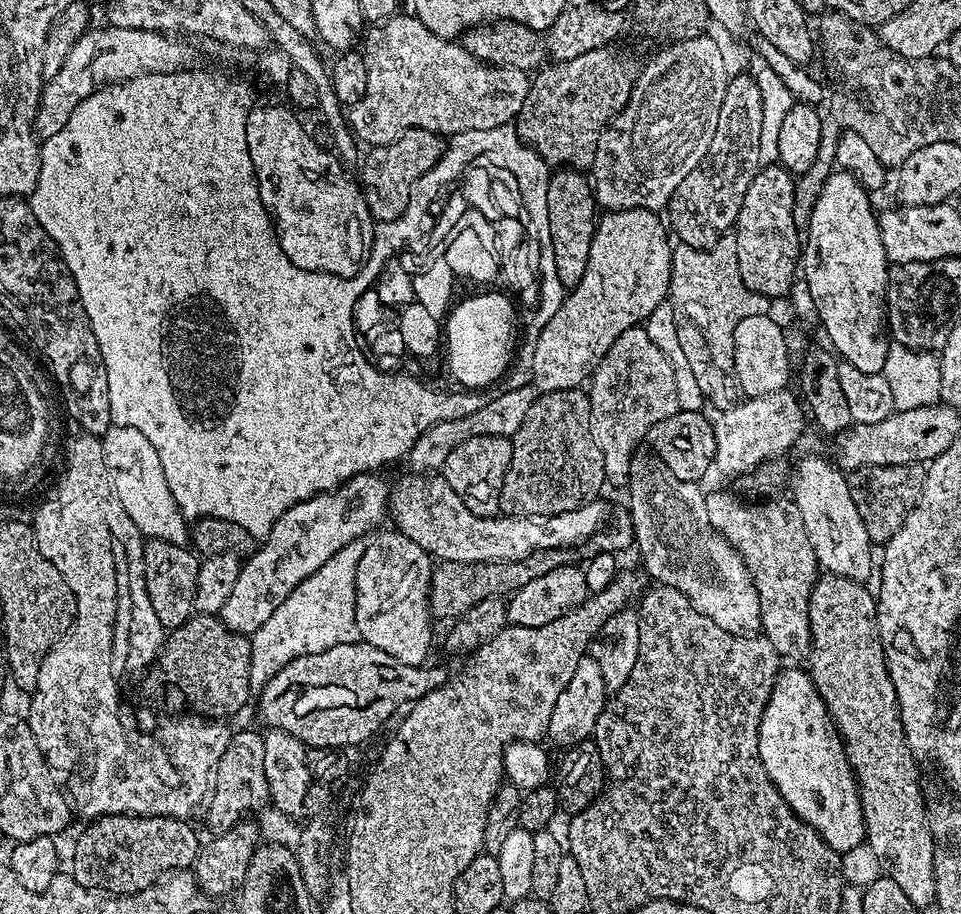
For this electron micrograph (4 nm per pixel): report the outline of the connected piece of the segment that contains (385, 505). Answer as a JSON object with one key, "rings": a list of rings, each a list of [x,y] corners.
{"rings":[[[376,472],[354,475],[335,491],[323,492],[306,502],[296,503],[282,514],[255,554],[247,557],[241,565],[230,598],[218,614],[223,624],[228,629],[251,636],[268,621],[290,592],[325,564],[330,556],[348,542],[363,539],[379,529],[380,522],[387,517],[391,495],[389,483],[379,476]]]}

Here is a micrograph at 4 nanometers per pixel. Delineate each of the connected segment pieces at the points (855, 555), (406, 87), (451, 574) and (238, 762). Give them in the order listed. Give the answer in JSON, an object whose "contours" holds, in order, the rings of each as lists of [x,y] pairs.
{"contours":[[[[808,456],[800,464],[800,473],[792,484],[790,496],[798,506],[798,514],[802,514],[802,526],[806,526],[819,567],[833,576],[845,576],[861,582],[868,582],[871,576],[873,579],[874,545],[866,534],[866,526],[862,526],[862,517],[858,515],[858,506],[854,506],[854,498],[850,498],[848,476],[831,459]]],[[[414,14],[389,16],[379,26],[369,27],[363,42],[366,94],[351,105],[348,120],[353,134],[368,146],[387,144],[407,128],[430,130],[449,138],[466,130],[512,124],[522,102],[526,102],[529,73],[481,62],[465,50],[463,43],[444,40],[426,30]]],[[[548,548],[545,552],[535,552],[521,560],[502,562],[450,562],[439,561],[432,569],[432,582],[428,586],[428,607],[437,621],[461,616],[470,606],[478,606],[486,598],[509,597],[526,582],[534,582],[536,576],[546,574],[563,564],[573,563],[573,553],[568,550]]],[[[236,732],[231,744],[222,754],[214,773],[214,787],[206,800],[209,833],[219,834],[230,830],[245,819],[247,812],[256,812],[269,803],[266,766],[264,765],[264,737],[256,732]]]]}

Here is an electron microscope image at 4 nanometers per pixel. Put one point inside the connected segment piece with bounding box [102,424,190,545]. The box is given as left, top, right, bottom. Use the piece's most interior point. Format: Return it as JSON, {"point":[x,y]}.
{"point":[136,478]}

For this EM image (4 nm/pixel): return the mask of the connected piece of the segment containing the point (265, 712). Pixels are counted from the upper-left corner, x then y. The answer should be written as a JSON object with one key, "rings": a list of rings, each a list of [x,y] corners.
{"rings":[[[363,642],[336,645],[321,653],[306,654],[294,658],[288,665],[278,670],[258,693],[260,716],[268,723],[269,729],[285,732],[298,738],[308,748],[338,748],[349,750],[355,744],[364,744],[392,715],[399,704],[411,705],[421,700],[427,692],[432,692],[432,680],[428,680],[428,666],[417,666],[398,662],[390,658],[386,650]]]}

